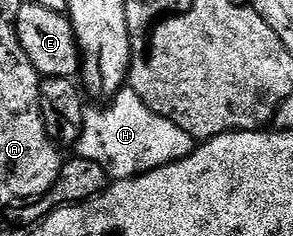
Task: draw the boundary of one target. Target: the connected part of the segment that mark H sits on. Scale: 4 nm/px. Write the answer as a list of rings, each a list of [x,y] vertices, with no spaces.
[[[122,89],[117,95],[112,96],[107,105],[100,106],[104,107],[89,106],[85,110],[82,137],[79,143],[75,144],[74,151],[79,158],[102,165],[102,169],[106,169],[109,180],[132,179],[135,175],[150,173],[174,161],[182,161],[198,146],[197,140],[193,139],[190,133],[186,133],[186,129],[178,129],[174,121],[154,113],[154,109],[150,109],[146,101],[142,101],[142,97],[138,97],[138,93],[130,89]]]

